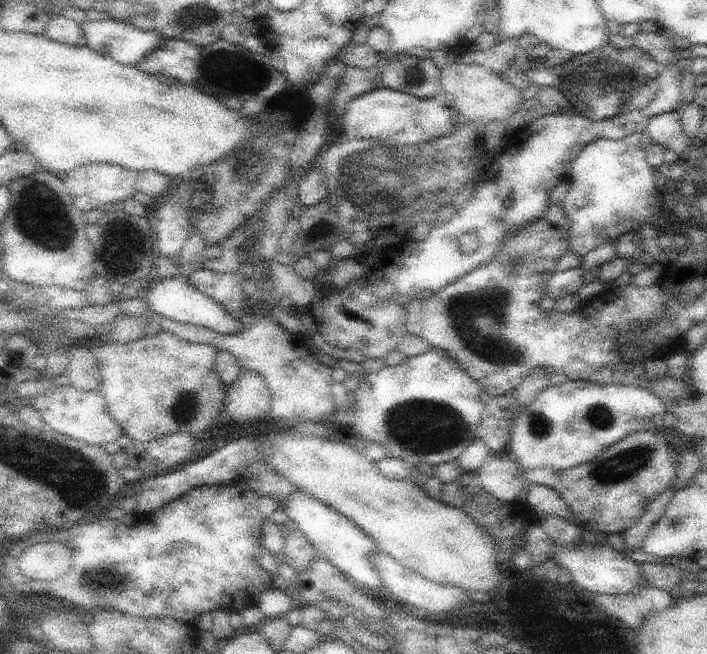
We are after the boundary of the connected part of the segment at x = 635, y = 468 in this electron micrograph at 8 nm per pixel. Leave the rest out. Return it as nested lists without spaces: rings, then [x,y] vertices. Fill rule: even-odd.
[[[640,431],[613,444],[592,462],[565,471],[522,468],[521,473],[529,482],[544,484],[558,492],[574,513],[572,522],[582,530],[622,535],[642,518],[652,500],[666,489],[673,489],[680,460],[681,456],[670,446],[663,431]]]

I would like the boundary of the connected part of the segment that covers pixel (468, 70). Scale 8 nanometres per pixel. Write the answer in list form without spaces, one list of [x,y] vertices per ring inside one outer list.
[[[455,61],[445,65],[439,72],[443,86],[441,97],[466,120],[478,124],[483,129],[494,120],[508,123],[525,101],[522,90],[485,65],[458,64]]]

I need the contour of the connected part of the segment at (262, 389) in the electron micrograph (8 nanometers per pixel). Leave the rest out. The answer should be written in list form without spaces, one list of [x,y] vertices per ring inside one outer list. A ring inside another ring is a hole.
[[[242,368],[240,376],[228,388],[228,397],[224,408],[224,415],[230,422],[234,422],[237,426],[246,426],[246,424],[254,424],[260,419],[270,416],[271,412],[271,392],[266,379],[252,369]]]

